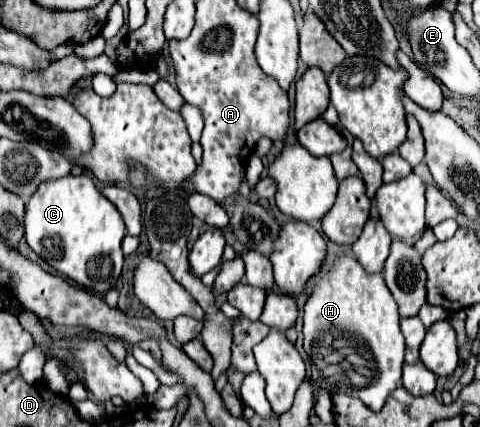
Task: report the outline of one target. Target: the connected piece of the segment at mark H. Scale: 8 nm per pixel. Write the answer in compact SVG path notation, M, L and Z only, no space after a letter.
M367 219L361 237L353 243L357 259L353 255L339 255L329 271L319 273L303 317L303 347L311 361L311 381L331 393L357 397L371 411L381 411L389 393L397 389L405 355L397 303L385 287L383 273L377 273L383 271L389 245L391 235L385 231L385 225L379 219Z

